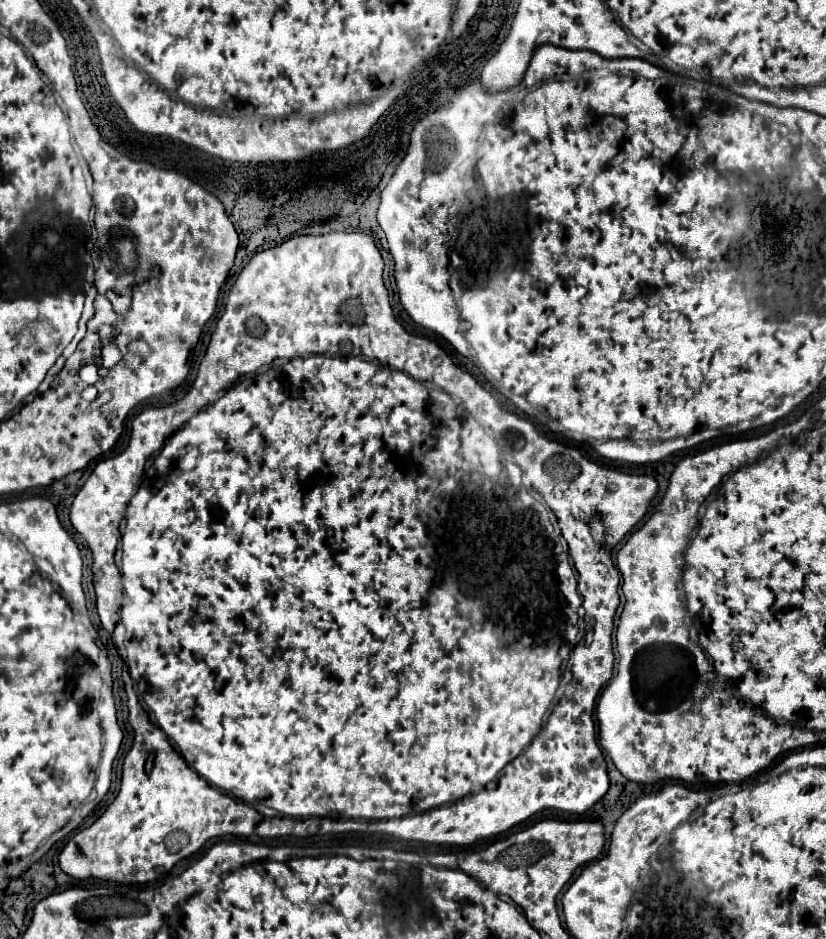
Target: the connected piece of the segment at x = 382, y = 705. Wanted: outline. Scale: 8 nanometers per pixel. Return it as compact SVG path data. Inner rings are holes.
M332 232L332 234L324 234L324 236L294 236L294 238L290 238L290 240L286 240L286 242L282 242L282 244L278 244L278 246L274 246L274 248L268 248L268 250L262 250L262 252L258 252L258 254L256 254L256 256L254 256L254 258L252 258L252 260L250 260L250 262L248 262L248 266L246 266L246 268L244 268L244 270L242 270L242 272L240 272L240 276L238 276L238 280L236 280L236 284L234 284L234 288L232 288L232 290L230 290L230 296L228 296L228 302L226 302L226 310L224 310L224 314L222 314L222 318L220 318L220 320L218 320L218 326L216 326L216 330L214 330L214 334L212 334L212 340L210 340L210 346L208 346L208 350L206 350L206 356L204 356L204 360L202 360L202 362L200 362L200 370L198 370L198 376L196 376L196 380L194 380L194 384L192 384L192 388L190 388L190 392L188 392L188 394L186 394L186 396L184 396L184 398L182 398L182 400L178 400L178 402L174 402L174 404L168 404L168 406L152 406L152 408L148 408L148 410L144 410L144 412L142 412L142 414L138 414L138 416L136 416L136 418L134 418L134 422L132 422L132 434L130 434L130 444L128 444L128 448L126 448L126 450L124 450L124 452L122 452L122 454L120 454L120 456L114 456L114 458L108 458L108 460L102 460L102 462L100 462L100 464L98 464L98 466L96 466L96 468L94 468L94 472L92 472L92 474L90 474L90 478L88 478L88 480L86 480L86 482L84 482L84 486L82 486L82 488L80 488L80 492L78 492L78 494L76 494L76 498L74 498L74 502L72 502L72 508L70 508L70 522L72 522L72 526L74 526L74 528L76 528L76 530L78 530L78 532L80 532L80 534L82 534L82 536L84 536L84 540L86 540L86 542L88 542L88 546L90 546L90 550L92 550L92 555L93 555L93 564L92 564L92 572L93 572L93 578L92 578L92 582L93 582L93 585L94 585L94 590L95 590L95 594L96 594L96 608L98 608L98 614L100 614L100 620L102 620L102 626L104 626L104 629L105 629L105 630L108 630L108 632L109 632L109 633L110 633L110 634L112 634L112 633L113 633L113 632L114 632L114 629L115 629L115 626L116 626L116 624L117 624L117 622L118 622L118 620L119 620L119 618L118 618L118 610L120 610L120 604L122 604L122 610L120 610L120 614L122 614L122 622L124 622L124 626L126 626L126 640L124 640L124 646L126 646L126 650L128 650L128 664L130 664L130 676L132 676L132 678L134 678L134 680L136 680L136 684L138 684L138 692L140 692L140 696L142 696L142 698L144 698L144 702L146 702L146 704L148 704L148 708L150 708L150 710L152 710L152 712L154 712L154 716L156 716L156 724L158 724L158 726L160 726L160 728L162 728L162 730L158 730L158 726L156 726L156 724L152 724L152 722L150 722L150 718L148 718L148 714L146 714L146 712L144 712L144 708L142 708L142 706L140 706L140 704L138 704L138 698L136 698L136 692L135 692L135 690L134 690L134 682L133 682L133 680L132 680L132 679L129 679L129 673L128 673L128 672L127 672L127 671L125 671L125 672L124 672L124 673L123 673L123 674L124 674L124 677L125 677L125 678L124 678L124 679L123 679L123 681L124 681L124 683L125 683L125 690L126 690L126 694L127 694L127 697L128 697L128 701L127 701L127 706L128 706L128 710L129 710L129 724L130 724L130 726L132 726L132 728L134 728L134 744L132 744L132 748L130 748L130 752L128 752L128 754L126 754L126 758L124 758L124 768L122 768L122 786L120 786L120 792L118 792L118 796L116 796L116 800L114 800L114 802L112 802L112 804L110 804L110 806L108 806L108 808L106 808L106 812L104 812L104 814L102 814L102 816L100 816L100 818L98 818L98 820L96 820L96 822L94 822L94 824L92 824L92 826L90 826L90 828L86 828L86 830L80 830L80 832L78 832L78 834L74 834L74 836L72 836L72 838L70 838L70 842L68 842L68 844L66 844L66 846L64 846L64 850L62 850L62 852L60 852L60 858L58 858L58 860L60 860L60 868L62 868L62 870L64 870L64 872L66 872L66 874L68 874L68 876L72 876L72 878L78 878L78 880L86 880L86 878L100 878L100 880L110 880L110 882L119 882L119 883L124 883L124 884L134 884L134 885L143 885L143 884L147 884L147 883L149 883L149 882L151 882L151 881L155 881L155 880L157 880L157 879L159 879L159 878L161 878L161 877L162 877L162 876L165 876L165 875L167 875L167 874L169 874L169 873L170 873L170 871L171 871L171 870L172 870L172 866L174 866L174 864L176 864L176 862L180 862L180 860L182 860L182 858L188 858L188 856L192 856L192 854L194 854L194 852L198 852L198 850L200 850L200 848L202 848L202 846L204 846L204 844L206 844L206 842L208 842L208 840L210 840L210 838L216 838L216 836L224 836L224 834L238 834L238 832L234 832L234 830L236 830L236 824L240 824L240 820L242 820L242 818L244 818L244 816L246 816L246 812L244 812L244 810L246 810L246 808L244 808L244 806L240 806L240 802L238 802L238 800L244 800L244 802L248 802L248 804L252 804L252 802L260 802L260 804L264 804L264 806L268 806L268 808L274 808L274 810L276 810L276 812L280 812L280 814L284 814L284 816L276 816L276 818L266 818L266 820L260 820L260 822L256 822L256 826L258 826L258 824L260 824L260 836L264 836L264 838L276 838L276 836L316 836L316 834L342 834L342 832L384 832L384 834L392 834L392 836L396 836L396 838L402 838L402 840L420 840L420 842L426 842L426 844L454 844L454 846L468 846L468 844L472 844L472 842L476 842L476 840L480 840L480 838L490 838L490 836L496 836L496 834L500 834L500 832L506 832L506 830L508 830L508 828L512 828L512 826L516 826L516 824L520 824L520 822L524 822L524 820L528 820L528 818L530 818L530 816L534 816L534 814L536 814L536 812L540 812L540 810L548 810L548 808L556 808L556 810L562 810L562 812L570 812L570 814L582 814L582 812L586 812L586 810L588 810L588 808L590 808L590 806L592 806L592 804L594 804L594 802L598 802L598 800L600 800L600 798L602 798L602 796L604 796L604 794L606 794L606 790L608 790L608 786L610 786L610 780L608 780L608 772L606 772L606 762L604 762L604 752L602 752L602 748L600 748L600 746L598 746L598 742L596 742L596 726L594 726L594 720L592 720L592 714L594 714L594 704L596 704L596 698L598 698L598 694L600 694L600 690L602 690L602 688L604 688L604 686L606 686L606 684L608 684L608 680L610 680L610 678L612 678L612 672L614 672L614 650L612 650L612 630L614 630L614 614L616 614L616 608L618 608L618 604L620 604L620 598L618 598L618 584L620 584L620 572L618 572L618 570L616 570L616 568L614 568L614 564L612 564L612 558L610 558L610 552L612 552L612 548L614 548L614 546L616 546L616 544L618 544L618 542L620 542L620 540L622 540L622 538L624 538L624 536L626 536L626 534L628 534L628 532L630 532L630 530L632 530L632 528L634 528L634 526L636 526L636 524L638 524L638 522L640 522L640 520L642 520L642 518L644 518L644 514L646 514L646 512L648 512L648 508L650 508L650 502L652 502L652 500L654 500L654 496L656 496L656 492L658 492L658 482L656 482L656 480L654 480L654 478L652 478L652 476L636 476L636 474L624 474L624 472L620 472L620 470L612 470L612 468L608 468L608 466L600 466L600 464L596 464L596 462L592 462L592 460L590 460L590 458L586 458L586 456L584 456L584 454L582 454L582 452L580 452L580 450L578 450L578 448L574 448L574 446L564 446L564 444L560 444L560 442L554 442L554 440L548 440L548 438L546 438L546 436L542 436L542 434L538 434L538 430L536 430L536 428L534 428L534 426L532 426L532 422L528 422L528 420L526 420L526 418L520 418L520 416L516 416L516 414L512 414L512 412L508 412L508 410L504 410L504 408L502 408L502 406L500 406L500 404L498 404L498 402L496 402L496 398L494 398L494 396L492 396L492 394L490 394L490 392L488 392L488 390L484 390L484 388L482 388L482 386L480 386L480 384L478 384L478 382L476 382L476 380L474 380L474 378L472 378L472 376L470 376L470 374L468 374L468 372L464 372L464 370L460 370L460 367L457 367L457 366L455 366L455 365L454 365L454 364L453 364L453 363L451 363L451 362L452 362L452 360L451 360L451 359L450 359L450 356L448 356L448 354L446 354L446 352L444 352L444 350L442 350L442 348L440 348L440 346L438 346L438 344L436 344L436 342L432 342L432 340L428 340L428 338L416 338L416 336L414 336L414 334L410 334L410 332L406 332L406 330L404 330L404 328L402 328L402 326L400 326L400 324L398 324L398 322L396 322L396 318L394 318L394 314L392 314L392 306L390 306L390 300L388 300L388 290L386 290L386 286L385 286L385 284L384 284L384 278L382 278L382 270L384 270L384 260L382 260L382 256L380 256L380 252L378 252L378 248L376 248L376 244L374 244L374 240L372 240L372 236L368 236L368 234L362 234L362 232ZM274 358L292 358L292 360L288 360L288 362L286 362L286 364L282 364L282 366L276 366L276 368L270 368L270 370L266 370L266 372L258 372L258 370L256 370L256 368L260 368L260 366L262 366L262 364L270 364L270 362L272 362L272 360L274 360ZM222 390L226 390L226 394L224 394L224 396L222 396L222 398L218 398L218 400L216 400L216 402L214 402L214 404L210 404L210 406L206 406L206 404L208 404L208 402L212 402L212 400L214 400L214 398L216 398L216 394L218 394L218 392L222 392ZM154 456L156 456L156 460L154 460L154 464L152 464L152 466L150 466L150 468L148 468L148 474L146 474L146 484L142 484L142 486L140 486L140 474L142 474L142 472L144 472L144 466L146 466L146 462L148 462L148 458L154 458ZM542 509L546 509L546 510L548 510L548 511L550 511L550 512L552 512L552 513L553 513L553 514L554 514L554 515L555 515L555 514L556 514L556 515L555 515L555 516L556 516L556 518L546 518L546 514L544 514L544 510L542 510ZM124 510L126 510L126 532L124 532L124 536L122 536L122 552L124 552L124 554L122 554L122 578L120 578L120 572L118 572L118 568L116 568L116 564L114 564L114 552L116 552L116 546L118 546L118 538L120 538L120 530L118 530L118 524L120 524L120 520L122 520L122 516L124 516ZM474 522L478 522L478 526L482 526L482 538L478 538L478 526L474 526ZM585 615L586 615L586 618L590 618L590 620L592 620L592 622L594 622L594 624L592 624L592 626L590 626L590 632L587 632L587 631L586 631L586 627L587 627L587 626L588 626L588 625L586 625L586 622L585 622L585 628L584 628L584 629L583 629L583 630L582 630L582 629L581 629L581 631L580 631L580 629L579 629L579 627L578 627L578 622L579 622L579 620L584 620L584 617L585 617ZM578 629L579 629L579 633L585 633L585 634L586 634L586 635L585 635L585 636L584 636L584 638L588 638L588 639L590 639L590 640L588 640L588 644L585 644L585 643L583 643L583 642L580 642L580 643L579 643L579 644L578 644L578 647L576 647L576 648L575 648L575 649L574 649L574 646L576 646L576 636L578 636ZM492 630L514 630L514 634L492 634ZM570 652L571 652L571 653L572 653L572 654L573 654L573 655L580 655L580 656L579 656L579 657L580 657L580 658L579 658L579 660L578 660L578 662L576 662L576 664L574 664L574 668L572 668L572 680L570 680L570 684L568 684L568 686L566 686L566 688L564 688L564 694L562 694L562 698L560 698L560 700L558 700L558 702L556 702L556 706L554 706L554 710L552 710L552 714L550 714L550 718L548 718L548 724L546 724L546 726L544 726L544 728L542 728L542 718L544 718L544 714L546 714L546 710L548 710L548 708L550 708L550 704L552 704L552 700L554 700L554 696L556 696L556 690L558 690L558 686L560 686L560 680L562 680L562 670L564 670L564 662L568 662L568 658L570 658ZM166 736L168 736L168 738L170 738L170 740L174 740L174 744L176 744L176 746L178 746L178 748L180 748L180 752L182 752L182 756L184 756L184 760L182 760L182 756L178 756L178 752L174 752L174 748L172 748L172 746L170 746L170 742L168 742L168 738L166 738ZM148 754L154 754L154 764L152 764L152 770L150 770L150 772L146 772L146 758L148 758ZM502 768L504 768L504 772L512 772L512 774L502 774L502 776L500 776L500 782L498 782L498 788L496 788L496 790L482 790L482 788L484 788L484 786L486 786L486 784L488 784L488 782L490 782L490 780L492 780L492 778L494 778L494 776L496 776L496 774L498 774L498 772L500 772L500 770L502 770ZM204 778L206 778L206 780L208 780L208 782L210 782L210 784L214 784L214 786L216 786L216 788L220 788L220 790L224 790L224 792L228 792L228 794L232 794L232 796L234 796L234 798L232 798L232 796L228 796L228 794L224 794L224 792L220 792L220 790L216 790L216 788L212 788L212 786L210 786L210 784L208 784L208 782L206 782L206 780L204 780ZM332 816L334 816L334 818L364 818L364 820L378 820L378 822L358 822L358 820L332 820ZM174 830L184 830L184 834L188 834L188 850L178 850L178 848L176 848L176 850L172 850L172 848L170 848L170 844L168 844L168 842L166 842L166 840L168 840L168 836L170 836L170 834L172 834L172 832L174 832Z

